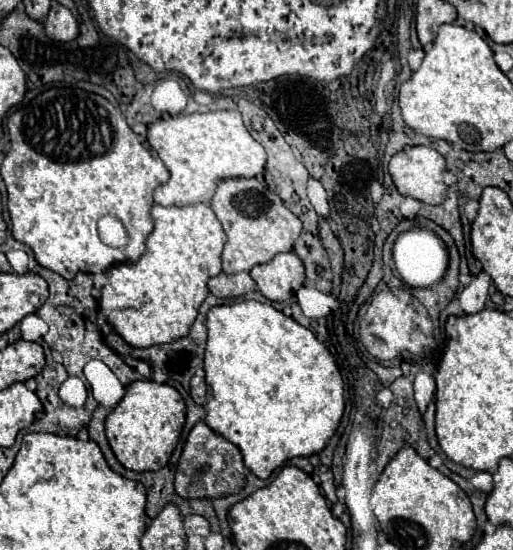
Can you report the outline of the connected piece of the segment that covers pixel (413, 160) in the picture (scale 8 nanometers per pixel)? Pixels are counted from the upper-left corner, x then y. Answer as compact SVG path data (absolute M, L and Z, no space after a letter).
M408 146L396 152L390 160L390 176L402 196L416 198L424 204L440 204L446 198L446 184L444 184L444 158L428 146Z

